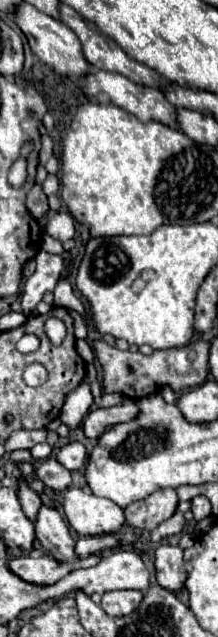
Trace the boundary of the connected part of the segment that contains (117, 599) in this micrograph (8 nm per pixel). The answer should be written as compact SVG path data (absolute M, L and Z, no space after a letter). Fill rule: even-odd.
M112 590L102 594L102 610L110 616L126 616L130 614L142 600L140 590Z

